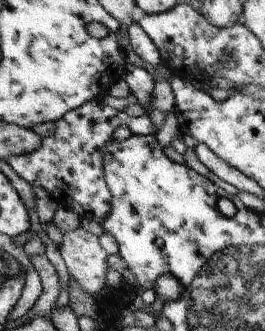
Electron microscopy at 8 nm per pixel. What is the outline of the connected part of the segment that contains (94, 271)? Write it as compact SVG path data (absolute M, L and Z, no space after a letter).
M78 225L74 230L62 232L58 252L72 278L84 294L99 295L106 287L104 276L108 270L106 252L97 238Z

